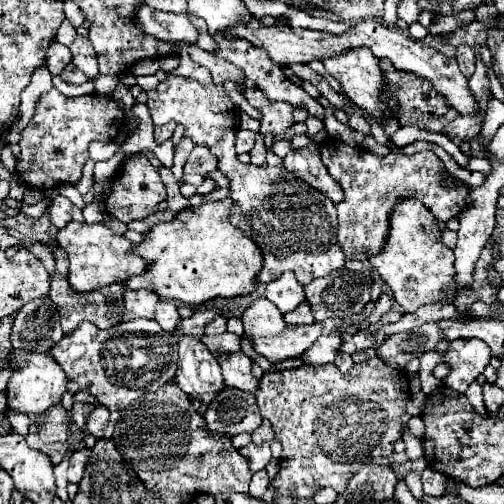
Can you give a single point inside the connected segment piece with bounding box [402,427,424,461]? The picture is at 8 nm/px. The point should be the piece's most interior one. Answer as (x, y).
(414, 449)

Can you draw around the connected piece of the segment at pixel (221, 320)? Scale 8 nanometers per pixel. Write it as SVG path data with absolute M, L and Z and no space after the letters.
M216 315L212 321L208 321L206 325L206 335L220 335L226 331L226 317Z

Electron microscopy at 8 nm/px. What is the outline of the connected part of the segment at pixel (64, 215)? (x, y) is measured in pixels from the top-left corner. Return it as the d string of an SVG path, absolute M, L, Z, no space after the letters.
M58 195L50 203L50 219L56 229L64 229L72 221L84 221L84 215L72 201Z

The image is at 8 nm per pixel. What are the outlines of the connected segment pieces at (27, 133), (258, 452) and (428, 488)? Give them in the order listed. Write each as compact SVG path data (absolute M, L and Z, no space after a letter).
M52 89L44 93L36 103L36 113L26 125L26 129L20 135L20 155L16 159L16 171L19 179L22 179L30 187L38 189L50 189L62 183L78 183L82 177L82 167L88 159L88 145L92 141L112 141L120 127L124 123L124 113L116 105L112 97L100 97L100 95L82 95L76 99L64 97L58 89Z
M250 443L250 445L242 447L240 453L248 459L248 465L250 465L250 471L252 471L252 473L264 469L266 463L272 459L272 455L270 455L270 445L268 445L268 443L264 443L264 445L254 445L254 443Z
M430 467L422 471L422 485L424 485L424 495L444 497L446 493L446 479L442 479L442 475Z

